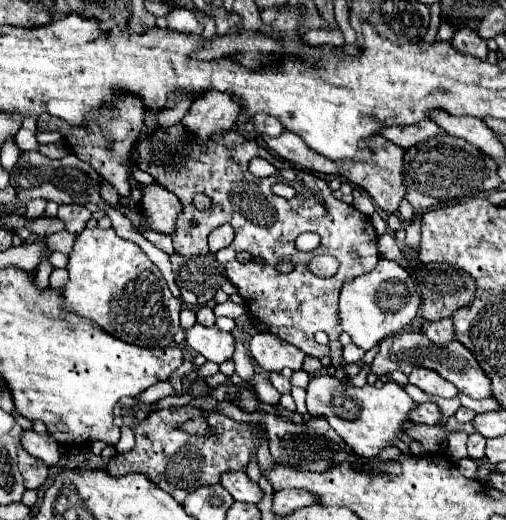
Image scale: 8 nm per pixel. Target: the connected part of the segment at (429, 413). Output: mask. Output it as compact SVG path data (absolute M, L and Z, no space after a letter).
M422 402L422 404L416 404L408 416L418 424L438 424L440 408L434 402Z

